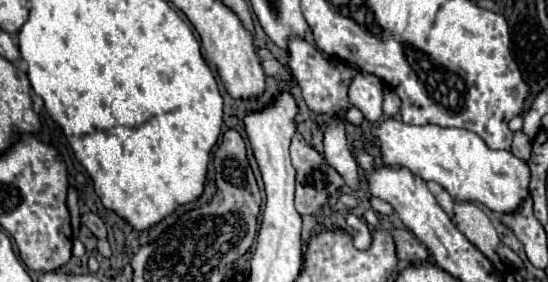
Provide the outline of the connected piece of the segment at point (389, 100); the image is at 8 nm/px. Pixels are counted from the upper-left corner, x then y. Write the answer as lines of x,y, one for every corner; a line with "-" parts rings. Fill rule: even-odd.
387,91
383,99
383,113
387,117
395,117
399,113
399,107
401,107
401,99
393,91

